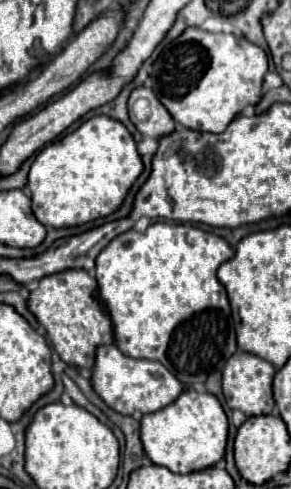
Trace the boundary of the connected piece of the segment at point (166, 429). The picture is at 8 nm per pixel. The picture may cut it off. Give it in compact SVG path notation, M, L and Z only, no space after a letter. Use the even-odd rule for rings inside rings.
M187 389L175 403L141 419L141 441L147 457L173 473L193 473L213 467L225 457L227 437L229 421L217 397L193 389Z

